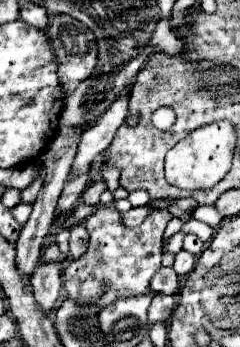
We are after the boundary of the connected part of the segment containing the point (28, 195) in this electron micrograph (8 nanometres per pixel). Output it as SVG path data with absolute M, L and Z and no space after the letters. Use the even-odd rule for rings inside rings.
M42 165L42 167L38 169L38 177L36 177L26 189L20 191L20 199L22 199L22 203L32 205L32 203L36 201L36 195L38 195L38 191L40 191L40 187L44 185L44 173L46 173L46 169L44 169L44 165Z

